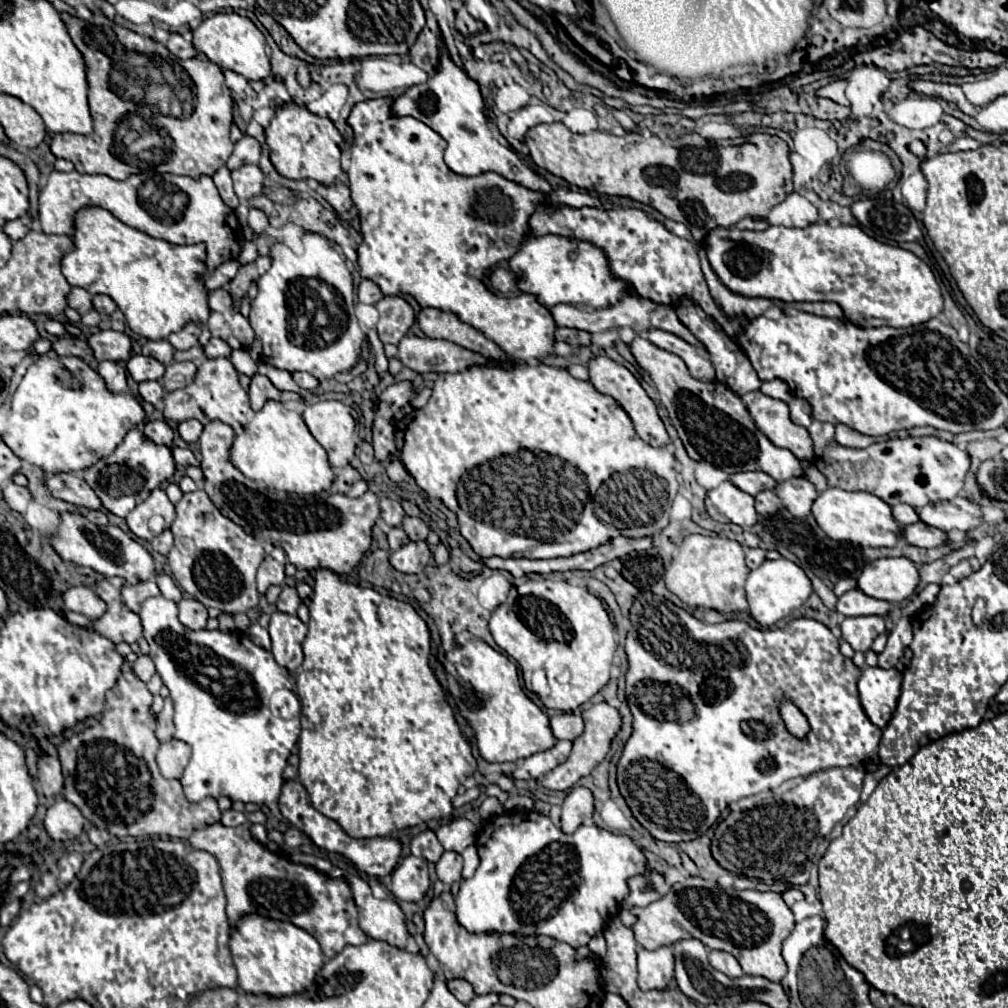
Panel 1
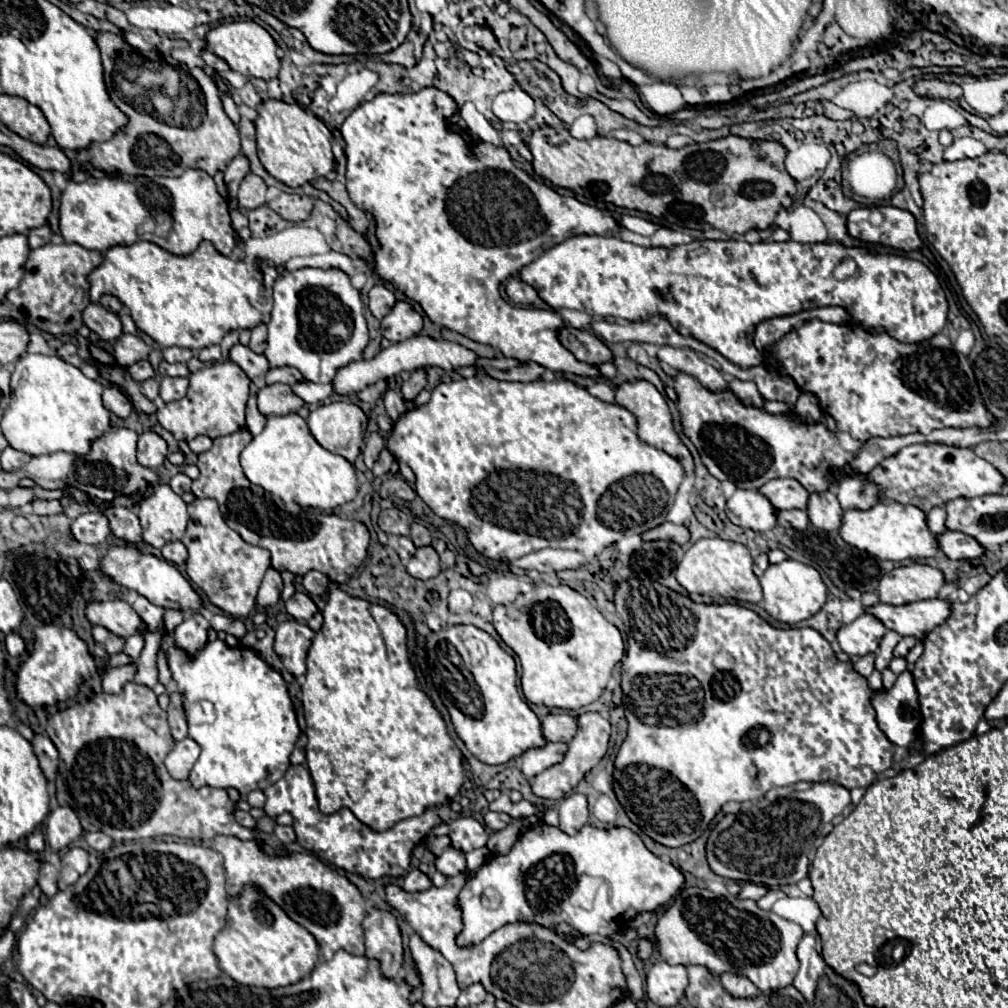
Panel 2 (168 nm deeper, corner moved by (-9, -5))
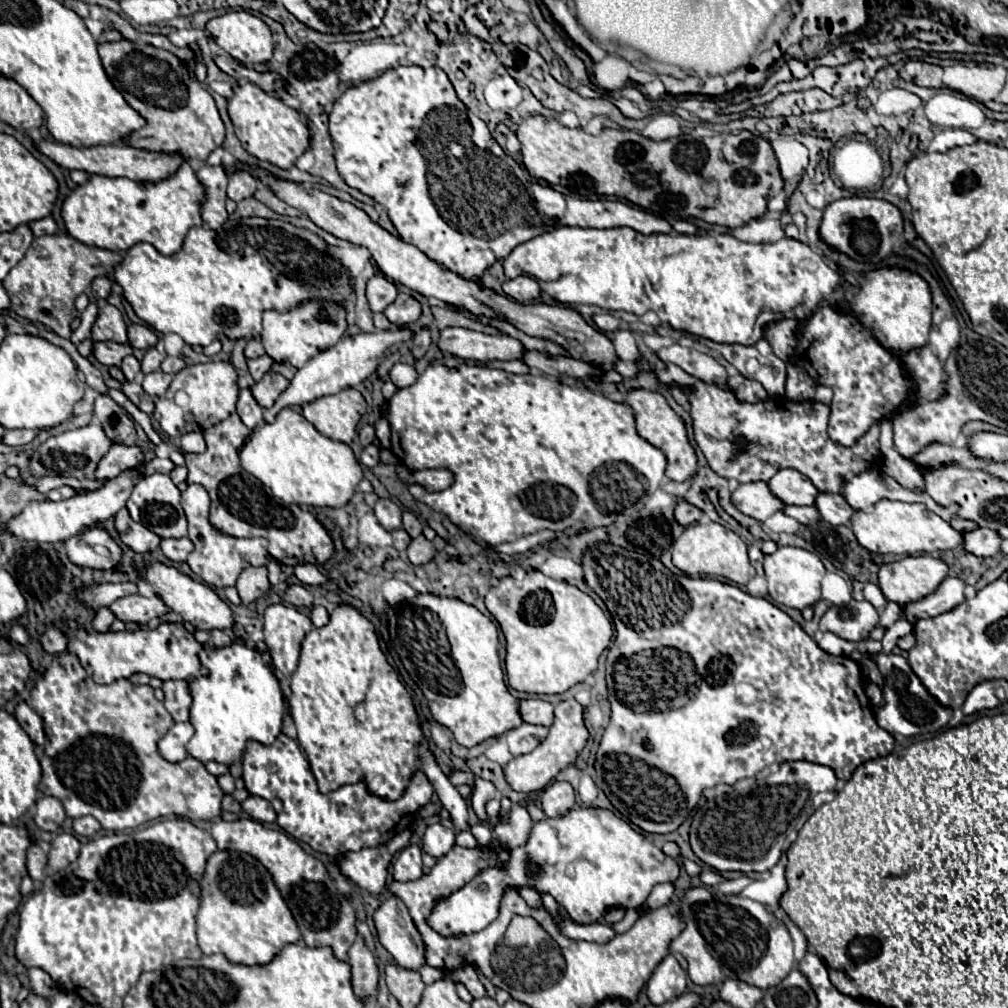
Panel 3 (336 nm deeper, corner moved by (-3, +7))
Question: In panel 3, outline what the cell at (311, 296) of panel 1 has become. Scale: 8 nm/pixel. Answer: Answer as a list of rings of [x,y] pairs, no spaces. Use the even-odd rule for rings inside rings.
[[[305,302],[291,312],[263,312],[263,332],[261,342],[267,354],[275,362],[289,362],[295,368],[303,368],[309,358],[319,352],[335,346],[347,330],[347,312],[343,306],[335,306],[329,302]]]

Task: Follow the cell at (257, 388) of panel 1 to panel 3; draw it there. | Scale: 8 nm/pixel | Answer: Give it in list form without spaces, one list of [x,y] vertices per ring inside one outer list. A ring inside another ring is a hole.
[[[267,372],[253,388],[253,396],[255,400],[263,406],[263,408],[271,408],[273,402],[279,398],[279,394],[289,386],[289,380],[277,372]]]

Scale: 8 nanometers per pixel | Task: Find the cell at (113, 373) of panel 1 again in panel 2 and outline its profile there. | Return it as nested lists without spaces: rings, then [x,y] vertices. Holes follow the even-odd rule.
[[[103,382],[105,390],[103,390],[103,404],[107,410],[111,410],[117,418],[127,418],[131,412],[131,402],[127,398],[125,392],[121,392],[121,388],[115,388],[115,384],[111,382]]]

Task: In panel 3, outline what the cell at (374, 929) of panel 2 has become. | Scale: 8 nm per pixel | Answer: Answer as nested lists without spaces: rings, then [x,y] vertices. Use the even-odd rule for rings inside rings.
[[[357,936],[353,946],[349,948],[349,960],[347,962],[351,966],[353,992],[357,992],[357,996],[361,996],[361,1000],[369,1002],[369,998],[377,994],[379,970],[377,970],[377,962],[375,962],[373,954],[365,950],[361,936]]]

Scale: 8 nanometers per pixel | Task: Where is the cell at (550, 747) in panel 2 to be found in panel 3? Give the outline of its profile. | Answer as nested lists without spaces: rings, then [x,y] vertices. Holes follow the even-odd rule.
[[[521,724],[517,728],[511,728],[509,732],[505,732],[505,738],[507,738],[507,744],[509,744],[509,752],[513,756],[531,752],[541,740],[545,740],[547,732],[549,730],[545,726],[533,726],[533,724]]]

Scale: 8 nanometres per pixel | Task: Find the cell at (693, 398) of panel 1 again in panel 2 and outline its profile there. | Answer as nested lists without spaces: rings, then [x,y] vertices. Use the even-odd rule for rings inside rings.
[[[677,372],[673,378],[683,434],[695,444],[705,468],[717,480],[731,480],[739,488],[757,490],[773,478],[795,478],[807,492],[825,492],[835,472],[853,458],[823,424],[803,424],[791,414],[773,416],[745,406],[731,390],[711,392],[693,376]]]

